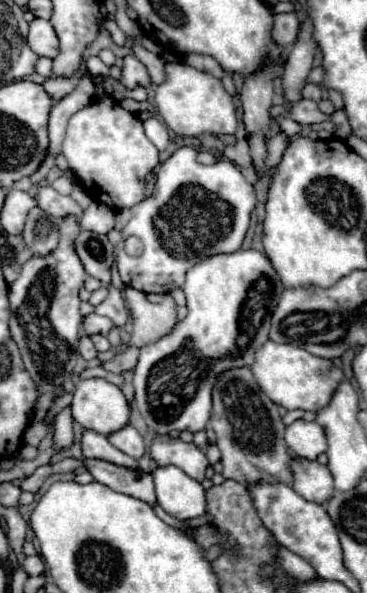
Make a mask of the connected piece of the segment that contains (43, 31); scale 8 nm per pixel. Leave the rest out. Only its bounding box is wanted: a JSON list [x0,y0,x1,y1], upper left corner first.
[28,18,58,58]

